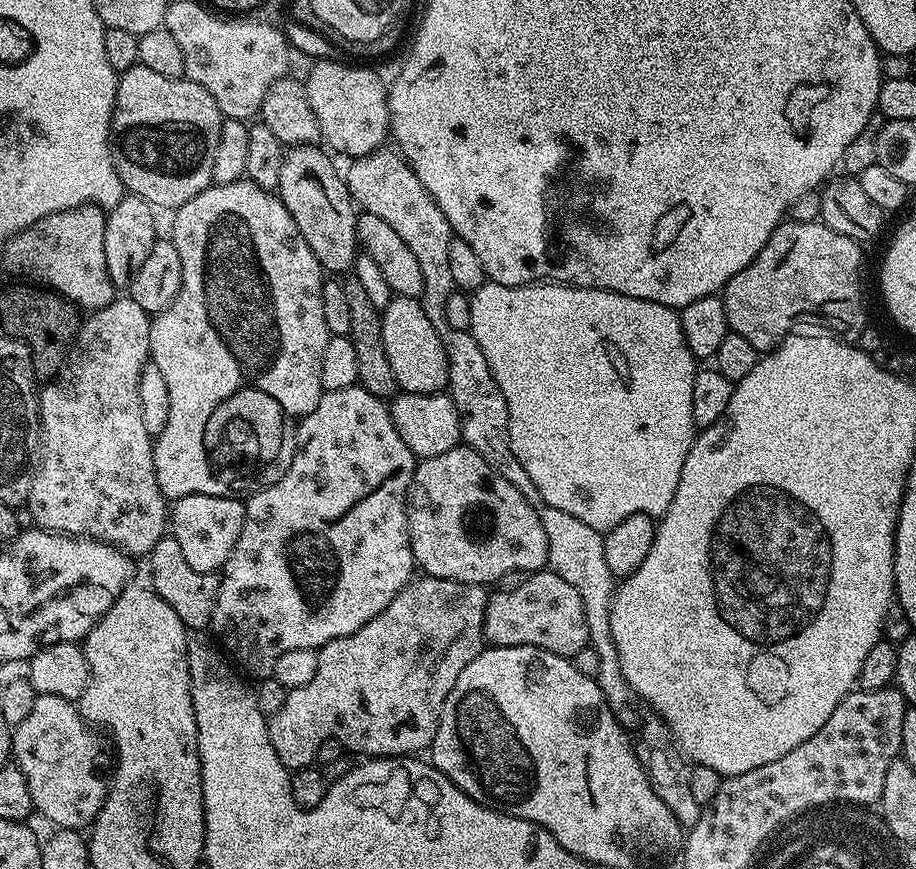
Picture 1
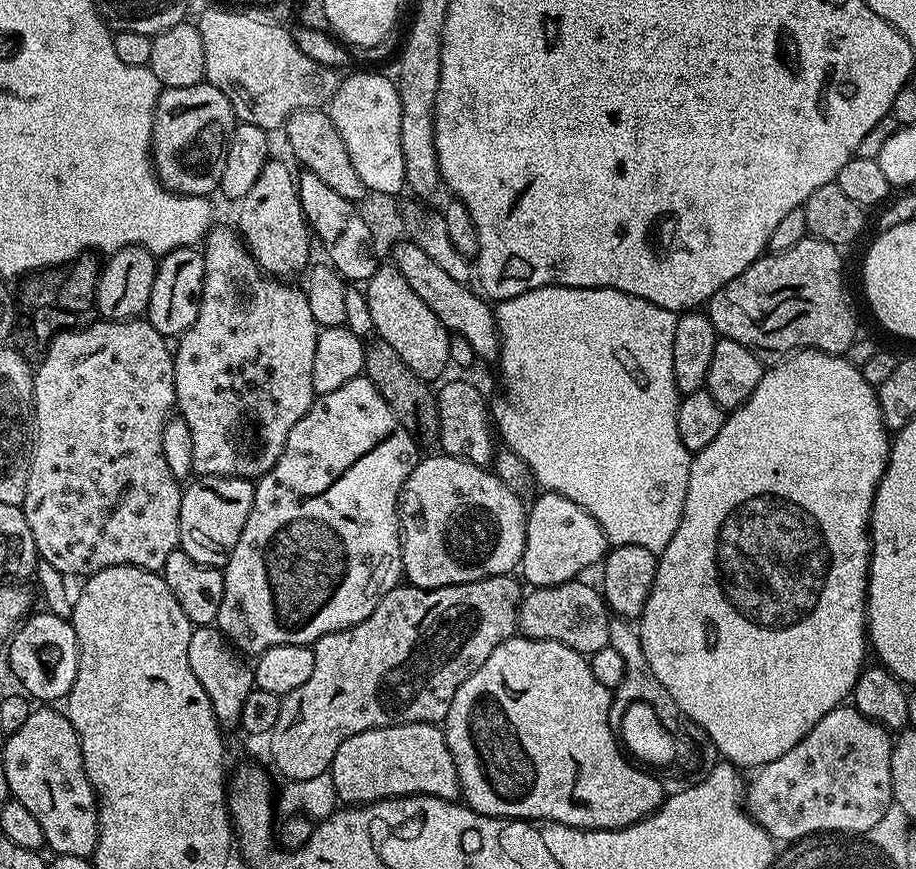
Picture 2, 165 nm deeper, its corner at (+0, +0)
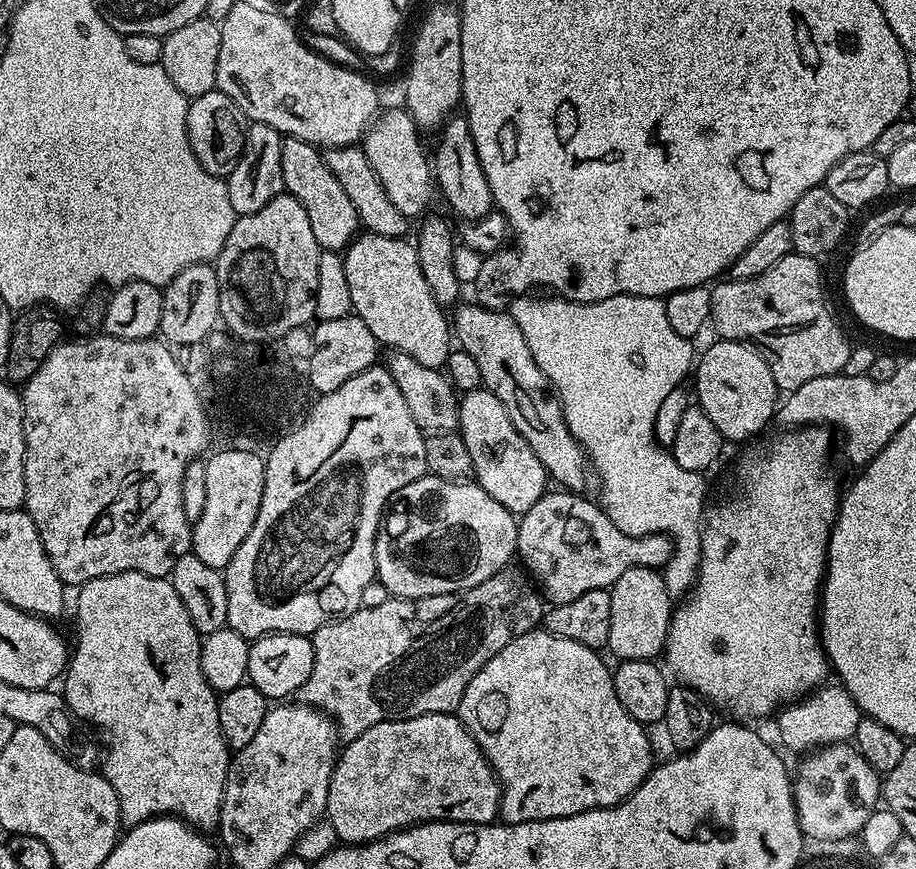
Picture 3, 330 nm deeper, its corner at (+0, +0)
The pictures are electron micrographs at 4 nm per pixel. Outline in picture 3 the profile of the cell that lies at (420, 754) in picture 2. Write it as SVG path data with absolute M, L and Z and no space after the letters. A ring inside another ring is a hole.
M447 712L415 716L405 720L378 722L374 726L370 726L370 730L358 734L358 738L347 741L343 745L342 751L337 755L336 764L332 768L330 790L326 794L326 819L330 822L330 826L334 826L337 841L344 844L369 844L371 840L380 840L392 832L399 832L402 828L410 828L414 824L422 824L430 820L449 820L455 824L491 824L499 815L500 781L497 780L492 767L488 765L488 759L478 746L478 742L460 721L459 715Z

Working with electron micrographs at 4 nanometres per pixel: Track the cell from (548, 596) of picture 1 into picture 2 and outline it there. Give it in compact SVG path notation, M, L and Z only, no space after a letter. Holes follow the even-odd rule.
M583 579L567 580L549 588L533 587L532 593L525 595L520 602L518 628L531 640L553 640L570 646L585 658L608 646L610 613L599 587L591 588L583 584Z

